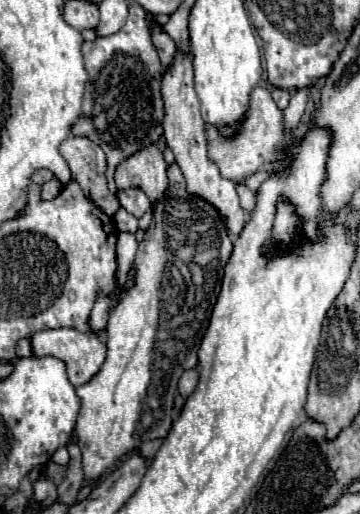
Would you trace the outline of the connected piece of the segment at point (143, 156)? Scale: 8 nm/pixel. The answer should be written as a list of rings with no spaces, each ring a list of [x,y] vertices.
[[[148,146],[120,162],[114,180],[120,190],[140,188],[152,202],[156,202],[168,188],[166,168],[162,152],[156,146]]]

